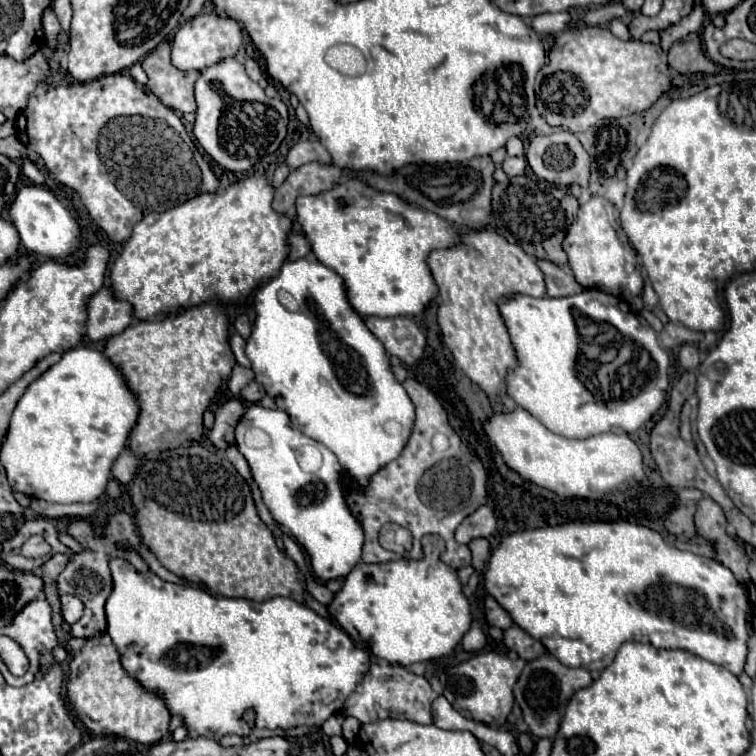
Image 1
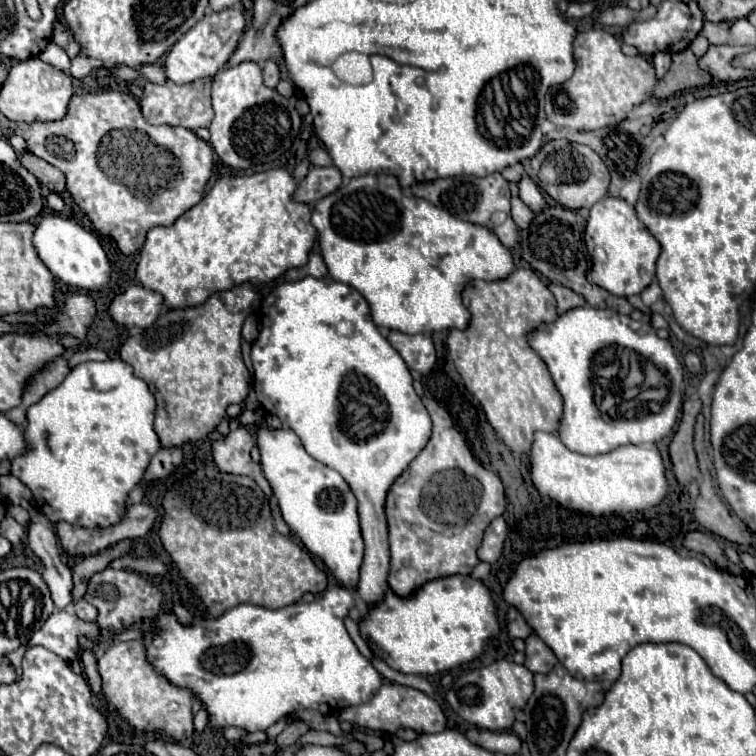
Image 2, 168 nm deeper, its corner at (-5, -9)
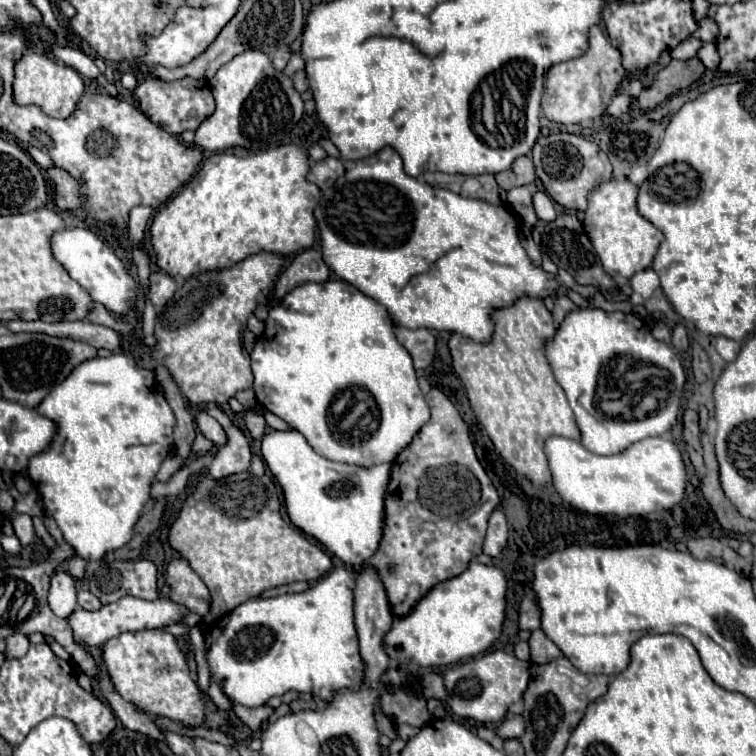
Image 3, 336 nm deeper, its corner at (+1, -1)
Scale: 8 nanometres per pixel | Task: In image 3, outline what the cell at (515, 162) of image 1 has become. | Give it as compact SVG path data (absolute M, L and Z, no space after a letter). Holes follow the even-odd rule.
M538 189L536 193L532 193L532 207L534 207L536 215L542 221L554 221L556 219L556 207L554 207L552 199L542 189Z

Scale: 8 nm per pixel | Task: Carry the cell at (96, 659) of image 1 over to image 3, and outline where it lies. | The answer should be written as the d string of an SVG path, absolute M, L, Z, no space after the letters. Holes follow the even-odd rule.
M160 629L120 633L102 647L102 661L116 691L138 709L180 721L186 727L198 727L202 723L202 695L190 677L184 653L180 651L174 635Z

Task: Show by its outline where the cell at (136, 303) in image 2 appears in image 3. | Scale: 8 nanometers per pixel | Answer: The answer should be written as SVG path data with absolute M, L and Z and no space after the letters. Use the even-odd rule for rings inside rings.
M156 271L150 275L150 285L148 285L148 297L154 307L166 305L166 301L174 295L176 291L176 281L162 271Z

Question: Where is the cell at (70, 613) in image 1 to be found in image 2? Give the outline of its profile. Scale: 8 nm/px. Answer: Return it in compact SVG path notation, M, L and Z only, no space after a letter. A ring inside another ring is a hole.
M80 599L78 603L74 603L74 607L76 607L76 615L80 619L84 619L84 621L94 621L96 615L98 615L98 609L94 605L90 605L88 601L84 601L84 599Z

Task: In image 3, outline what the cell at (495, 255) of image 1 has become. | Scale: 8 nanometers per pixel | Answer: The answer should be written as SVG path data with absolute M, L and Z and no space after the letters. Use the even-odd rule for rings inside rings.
M526 295L518 297L510 307L496 309L492 321L494 333L486 343L476 343L458 333L450 335L452 367L466 387L472 411L504 461L532 483L550 485L548 461L542 451L544 441L552 435L578 439L578 427L568 399L544 357L542 341L556 331L552 313L542 299Z

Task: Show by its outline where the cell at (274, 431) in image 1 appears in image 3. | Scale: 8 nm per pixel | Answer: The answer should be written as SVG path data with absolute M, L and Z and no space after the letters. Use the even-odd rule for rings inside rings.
M294 429L266 433L262 437L262 459L280 483L286 513L298 529L314 537L352 569L376 553L382 539L384 493L390 479L390 463L362 469L324 459L314 453L304 435Z

